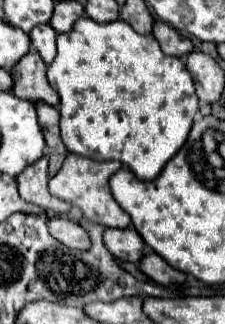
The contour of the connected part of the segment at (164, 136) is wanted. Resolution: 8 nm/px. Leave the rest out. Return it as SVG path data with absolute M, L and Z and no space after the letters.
M82 16L72 26L72 30L68 34L58 34L58 54L56 54L54 62L48 66L48 80L50 80L50 86L60 94L60 108L58 108L60 114L62 114L60 130L62 130L62 140L64 140L64 146L68 148L68 152L76 152L76 154L92 158L92 160L118 160L118 162L126 164L140 180L152 180L152 178L156 178L162 172L166 162L186 142L186 136L188 136L188 132L192 128L194 114L198 112L198 96L196 96L194 82L192 82L184 62L180 58L166 56L160 50L160 44L156 42L154 36L150 36L150 34L136 34L136 30L132 30L132 26L128 26L128 22L124 22L124 20L100 24L100 22L94 22L88 16Z

